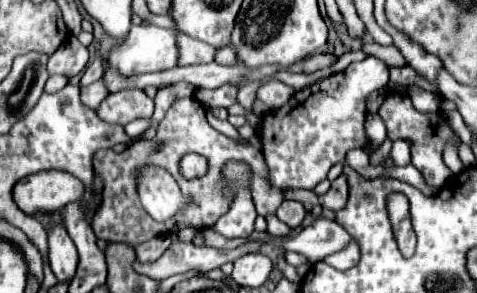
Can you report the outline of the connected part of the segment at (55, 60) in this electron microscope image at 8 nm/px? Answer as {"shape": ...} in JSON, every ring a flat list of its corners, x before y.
{"shape":[[69,36,65,40,65,44,49,56,49,62,47,62,47,70,49,74,63,74,63,76,77,76,79,72,83,72,83,68,87,66,87,60,89,60,89,54,87,54,87,48,75,38,75,36]]}

